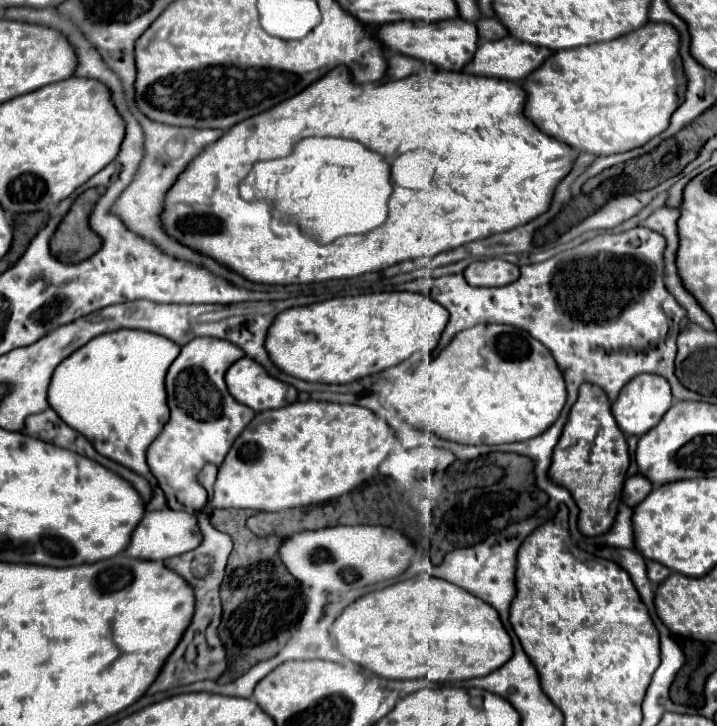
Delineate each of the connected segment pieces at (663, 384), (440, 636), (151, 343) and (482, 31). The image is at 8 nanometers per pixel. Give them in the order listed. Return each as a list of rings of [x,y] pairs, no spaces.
[[[644,373],[636,375],[632,381],[628,381],[628,385],[622,387],[618,399],[612,403],[612,415],[622,433],[640,437],[660,421],[660,417],[670,409],[670,405],[672,405],[672,393],[668,381],[660,375]]]
[[[430,575],[376,589],[350,603],[330,629],[340,653],[384,679],[426,677],[454,683],[484,677],[512,657],[512,641],[498,613],[472,593]]]
[[[118,329],[112,333],[102,333],[100,337],[88,341],[88,345],[82,345],[76,353],[72,353],[72,357],[66,357],[56,367],[52,383],[48,387],[48,403],[64,423],[88,437],[98,453],[132,469],[134,473],[140,473],[144,479],[148,479],[150,485],[154,485],[156,477],[152,477],[152,471],[148,469],[146,449],[168,421],[170,411],[166,405],[164,377],[178,353],[180,347],[174,341],[148,331]]]
[[[478,19],[476,21],[476,29],[478,29],[478,37],[480,41],[494,41],[494,39],[504,39],[508,33],[504,29],[504,25],[498,19]]]

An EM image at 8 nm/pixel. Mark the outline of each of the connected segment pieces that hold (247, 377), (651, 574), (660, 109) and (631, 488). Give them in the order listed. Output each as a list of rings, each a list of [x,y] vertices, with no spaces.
[[[250,357],[238,359],[226,371],[226,385],[236,401],[258,413],[298,401],[298,391],[292,385],[270,377],[266,369]]]
[[[646,561],[646,573],[648,573],[648,579],[654,585],[660,585],[670,575],[670,569],[660,565],[660,563],[656,563],[656,561]]]
[[[646,23],[644,27],[618,37],[616,41],[552,53],[522,81],[526,91],[522,111],[542,133],[566,143],[576,151],[592,155],[614,155],[642,147],[668,127],[670,115],[680,105],[684,83],[686,79],[678,55],[676,29],[666,23]]]
[[[634,475],[634,477],[628,477],[626,483],[624,483],[622,501],[624,501],[626,505],[636,507],[648,493],[650,493],[650,489],[648,489],[648,479],[646,479],[644,475]]]

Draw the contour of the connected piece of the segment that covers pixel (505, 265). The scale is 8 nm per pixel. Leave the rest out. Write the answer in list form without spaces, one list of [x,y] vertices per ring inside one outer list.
[[[486,259],[486,261],[472,261],[464,269],[464,279],[472,287],[502,287],[520,277],[520,271],[514,263],[504,259]]]

